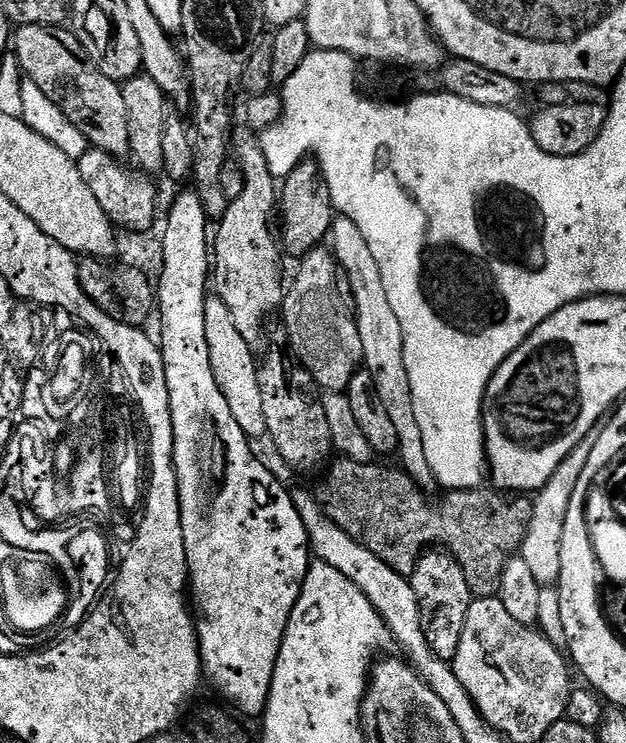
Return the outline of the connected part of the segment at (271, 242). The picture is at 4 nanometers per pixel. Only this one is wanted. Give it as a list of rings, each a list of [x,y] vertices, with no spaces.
[[[237,135],[234,140],[234,156],[244,171],[246,190],[230,201],[226,214],[218,222],[220,229],[214,232],[214,292],[226,302],[242,338],[256,346],[264,336],[268,315],[283,305],[286,288],[283,283],[280,285],[282,252],[268,225],[278,204],[278,180],[270,174],[270,166],[266,166],[259,139],[247,135]]]

